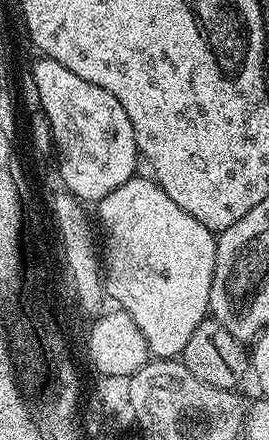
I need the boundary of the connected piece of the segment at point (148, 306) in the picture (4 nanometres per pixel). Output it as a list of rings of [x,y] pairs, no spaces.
[[[128,179],[96,204],[96,222],[105,226],[103,291],[139,325],[150,356],[180,356],[191,333],[209,315],[211,277],[215,269],[214,232],[183,213],[156,181]]]

